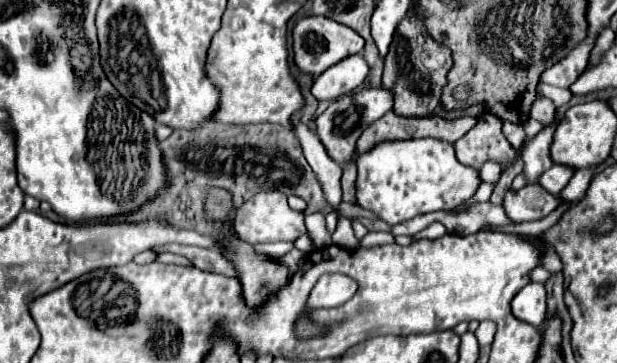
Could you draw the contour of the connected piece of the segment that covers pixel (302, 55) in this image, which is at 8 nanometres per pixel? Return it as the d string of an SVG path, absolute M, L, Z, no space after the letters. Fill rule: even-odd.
M326 16L302 18L296 24L292 38L294 38L294 62L296 62L296 66L302 72L308 72L314 76L320 76L330 66L342 62L344 58L348 58L352 54L362 52L362 48L364 48L364 38L358 32L354 32L352 28L340 24L332 18L326 18Z

